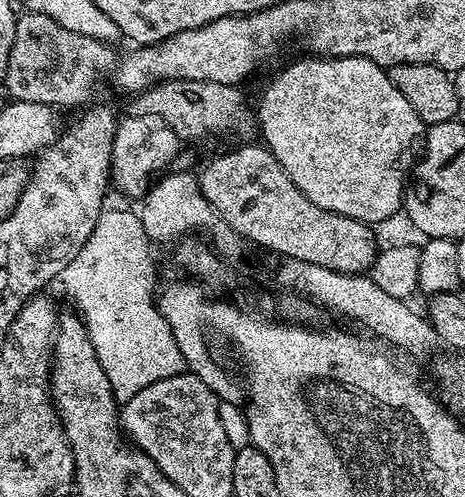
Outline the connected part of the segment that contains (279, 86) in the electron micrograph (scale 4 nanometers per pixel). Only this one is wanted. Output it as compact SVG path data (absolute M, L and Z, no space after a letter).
M309 57L284 67L271 80L270 87L263 92L262 103L256 106L256 126L260 134L262 130L263 139L261 138L261 141L266 149L272 152L272 156L276 156L280 168L284 168L284 172L288 172L288 180L292 180L292 184L296 184L296 188L300 188L300 192L304 192L304 196L308 196L308 200L312 200L312 204L316 204L328 212L336 212L340 216L355 218L367 224L386 222L397 210L399 213L403 209L404 191L407 189L408 179L420 157L428 127L420 120L420 116L416 116L412 104L408 104L408 100L404 100L404 95L397 90L396 84L392 84L389 73L372 60L367 58Z

